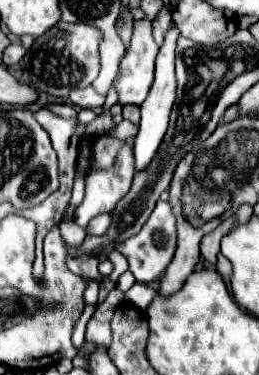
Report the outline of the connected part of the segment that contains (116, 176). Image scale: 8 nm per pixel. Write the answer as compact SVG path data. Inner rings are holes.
M133 144L121 146L119 158L107 170L89 172L85 182L85 200L75 210L75 222L79 226L87 226L91 218L103 212L111 212L115 202L129 192L131 180L135 174L135 156Z

